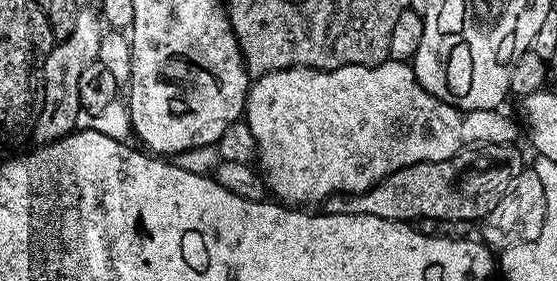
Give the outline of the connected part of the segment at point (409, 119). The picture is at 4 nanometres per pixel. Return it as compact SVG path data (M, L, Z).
M389 59L384 64L373 64L371 68L363 64L349 64L343 68L333 68L332 70L289 68L288 70L276 70L272 74L259 76L251 83L246 95L244 119L248 130L252 130L252 138L256 138L256 146L258 147L256 167L262 174L267 193L275 201L287 206L318 206L330 196L367 192L374 184L380 183L388 174L392 174L396 170L404 170L404 166L412 166L420 162L447 160L471 146L514 144L517 141L518 132L520 136L520 124L517 119L515 119L516 121L509 120L504 113L505 111L496 108L476 110L475 112L462 112L459 108L453 108L451 104L446 104L440 98L428 94L428 90L424 90L424 86L420 86L414 69L409 63Z

